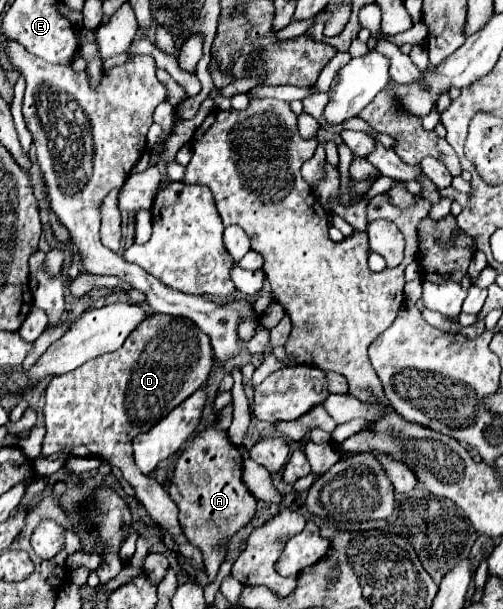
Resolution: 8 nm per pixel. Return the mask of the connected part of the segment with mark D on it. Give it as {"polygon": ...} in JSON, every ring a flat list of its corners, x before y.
{"polygon":[[167,314,147,316,133,330,133,334,129,334,125,344,117,352,97,356,93,360,87,360,83,366,75,368,73,372,69,372,65,376,51,378,51,382,47,386,47,404,45,404,47,434,45,434,41,454,39,454,41,458,49,458,59,450,69,448,73,452,73,456,77,456,77,458,103,458,113,468,119,468,123,472,125,480,135,488,137,498,143,502,143,506,149,512,149,516,153,518,153,522,171,534,171,538,177,546,177,552,198,569,205,567,202,552,195,546,191,546,189,540,183,536,183,530,177,520,177,504,169,498,167,490,159,482,155,482,155,478,149,478,139,472,139,468,135,466,133,454,131,454,131,442,137,434,147,432,153,424,157,424,163,416,167,416,173,408,177,408,183,400,187,400,193,392,197,392,203,386,203,382,209,376,211,364,213,364,211,354,213,354,213,350,209,344,209,336,205,336,191,320,175,318,175,316,167,316]]}

